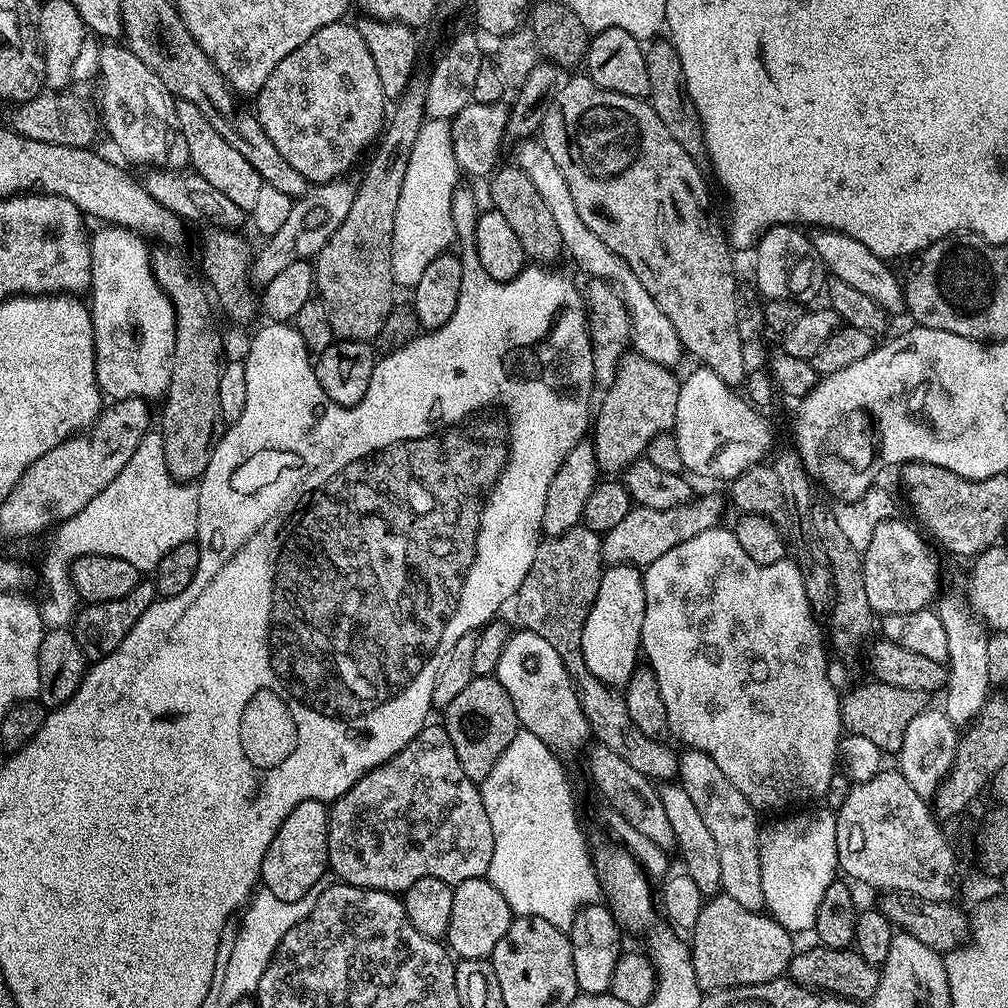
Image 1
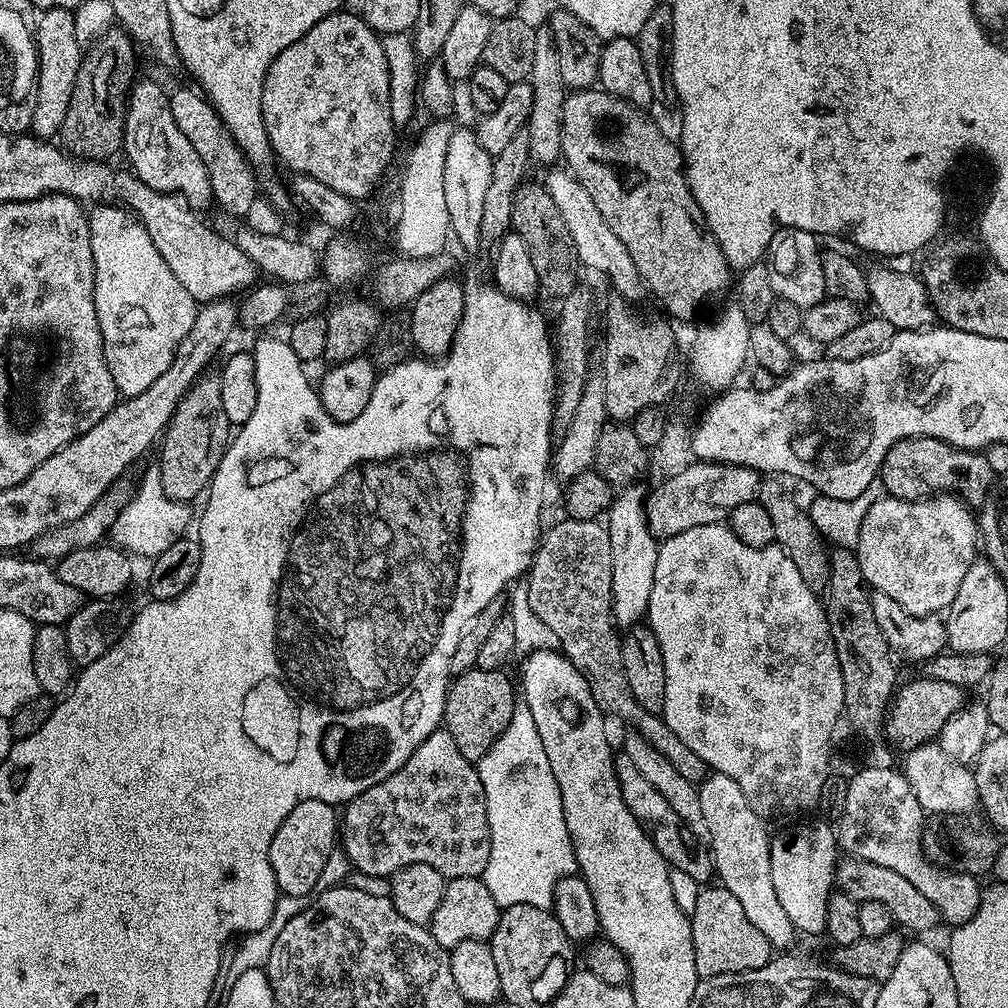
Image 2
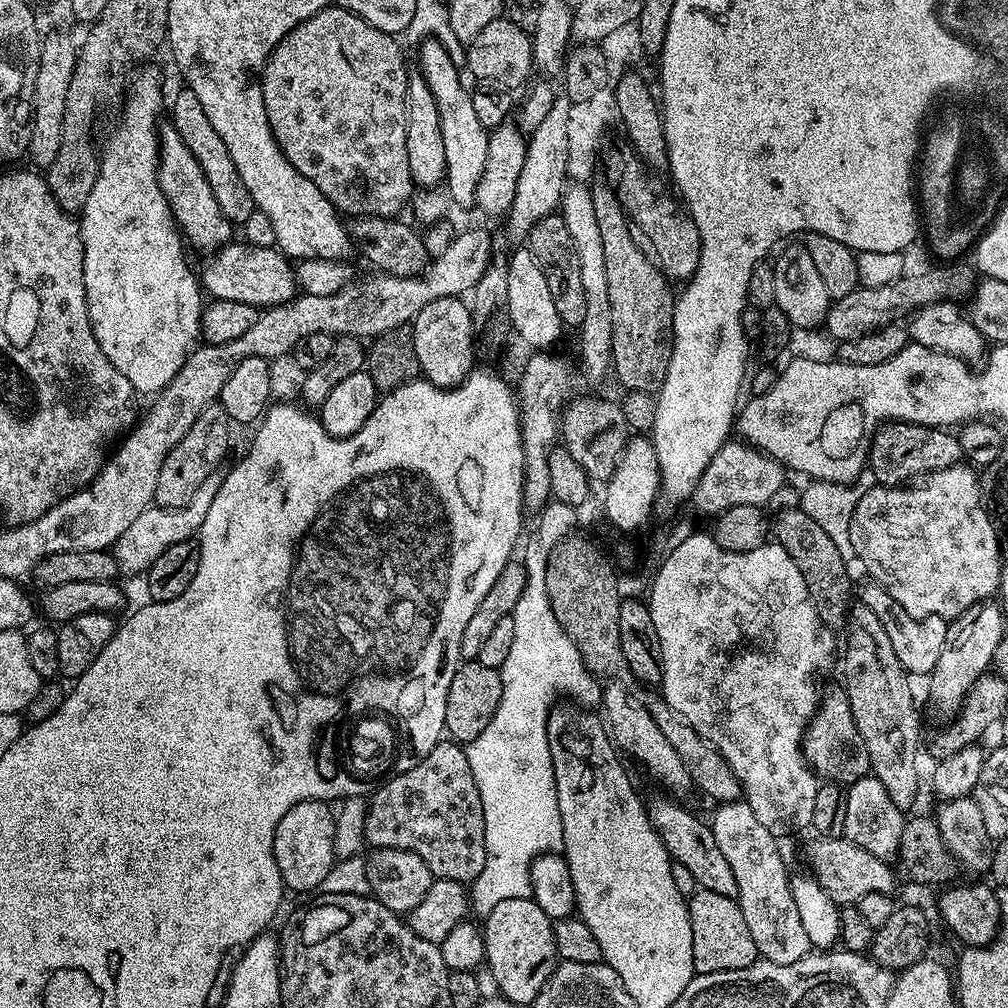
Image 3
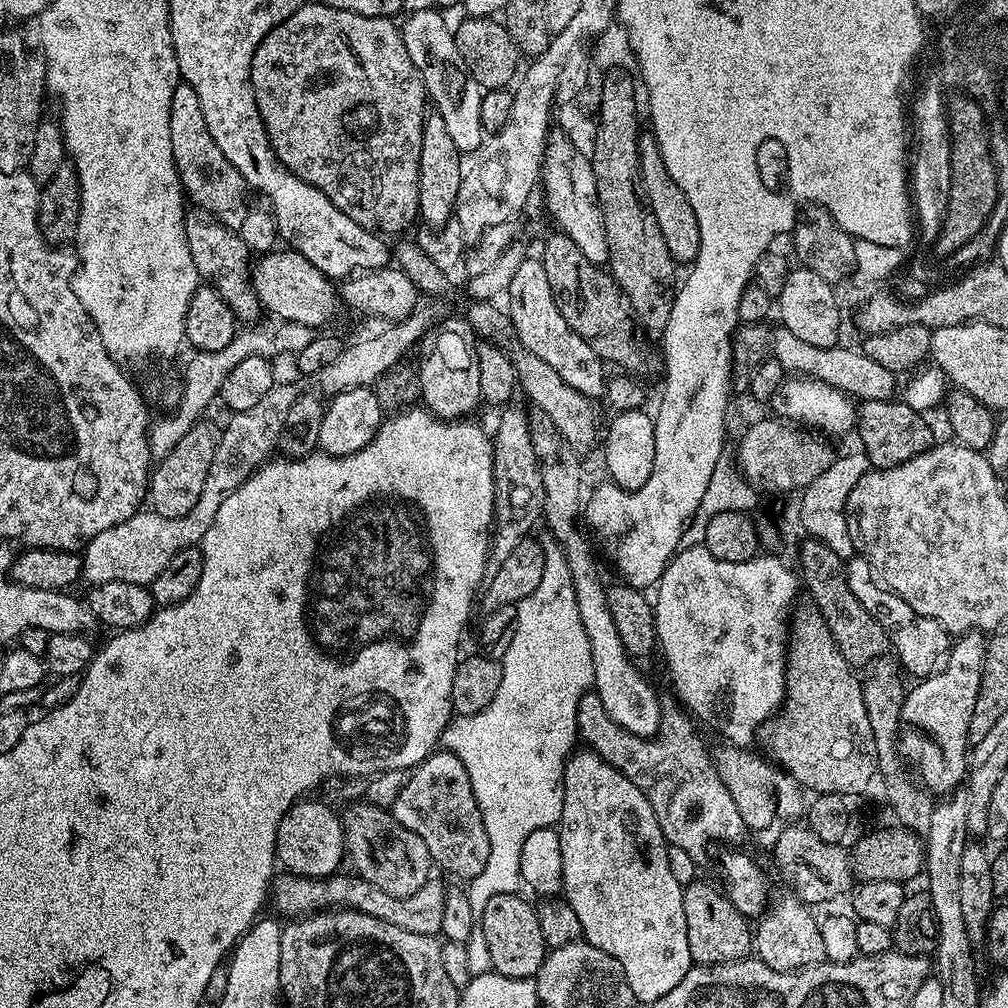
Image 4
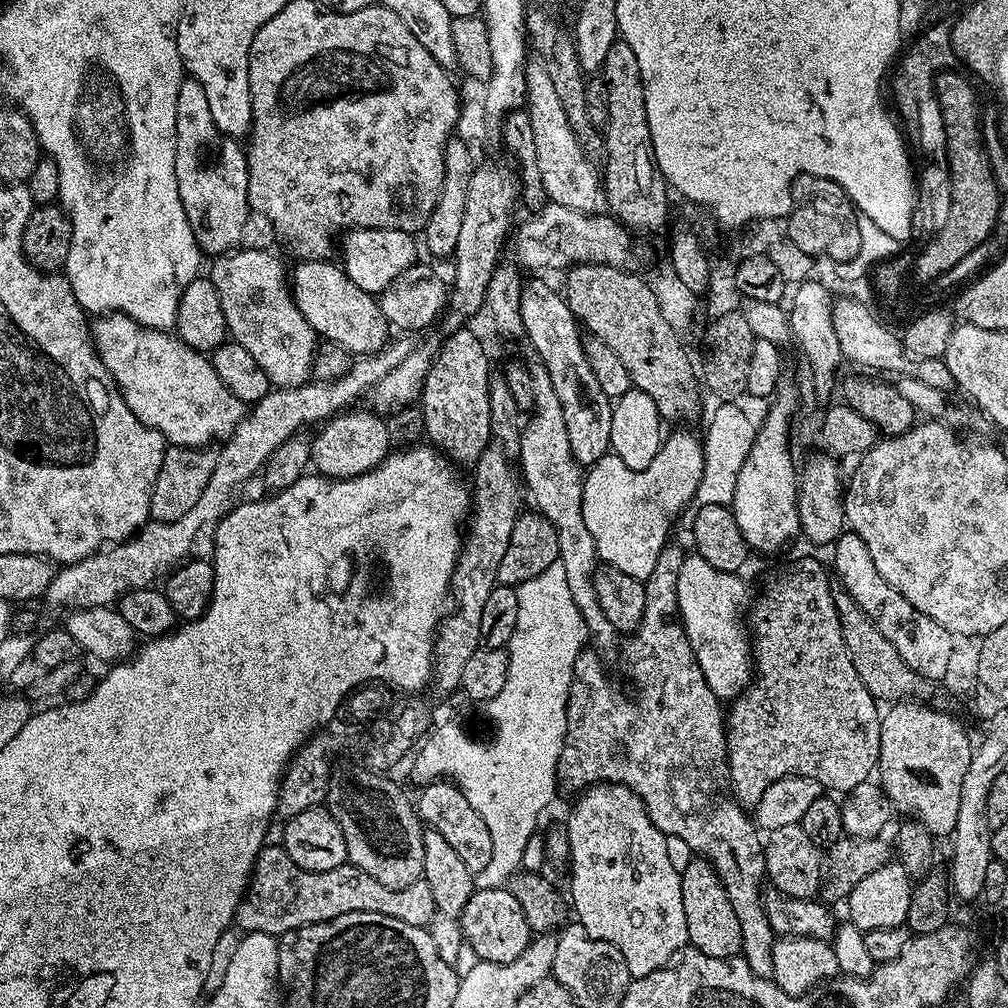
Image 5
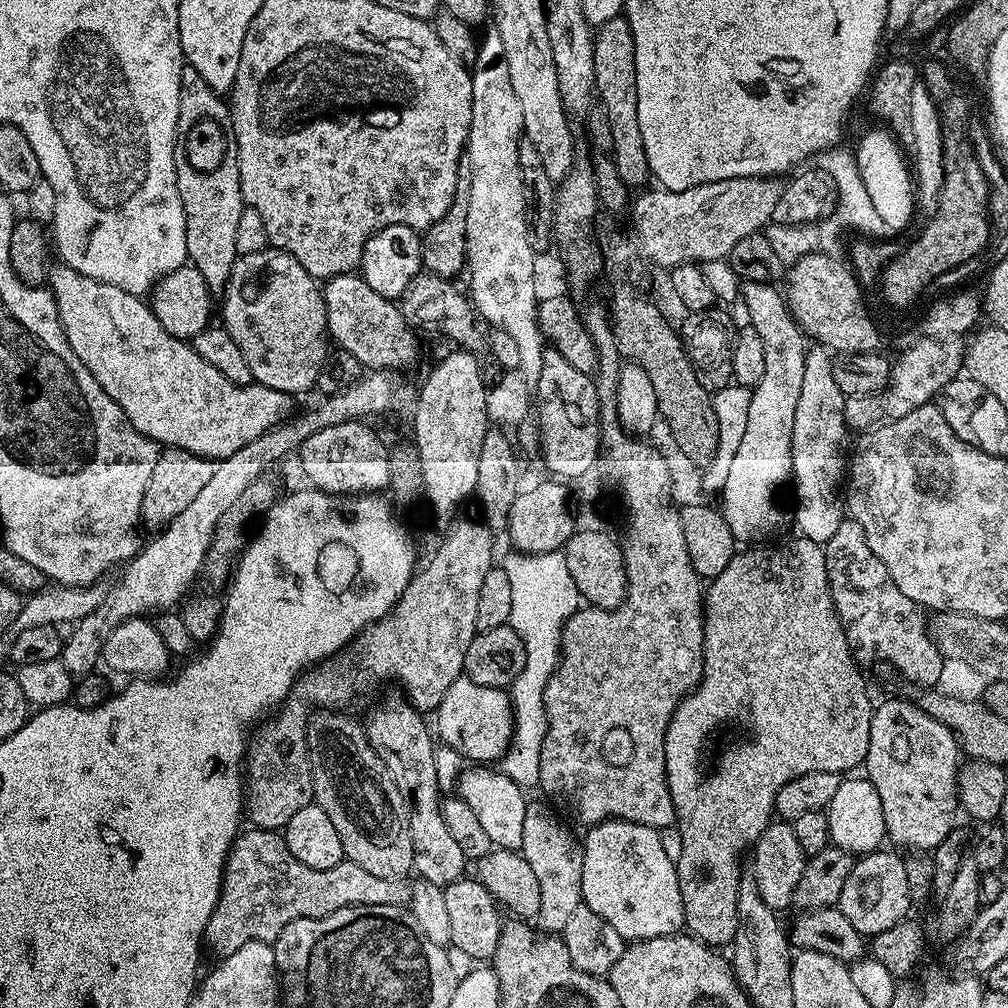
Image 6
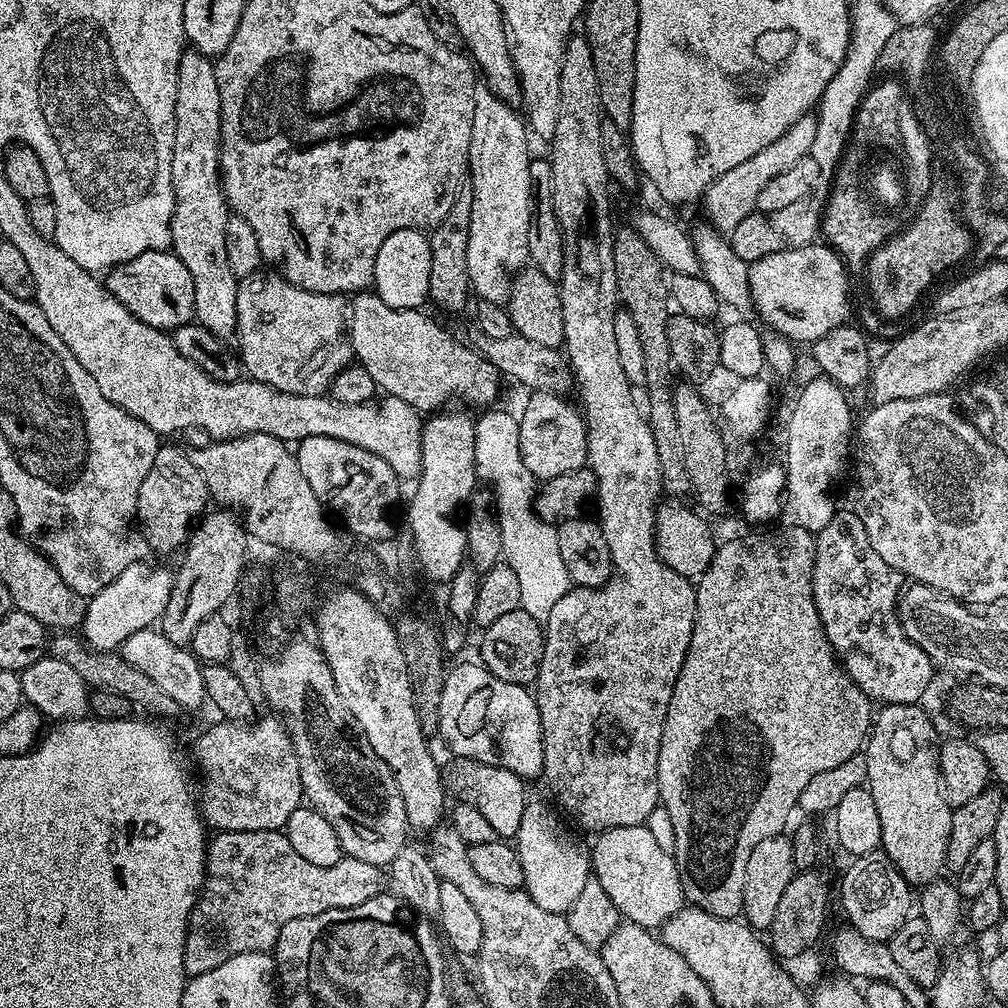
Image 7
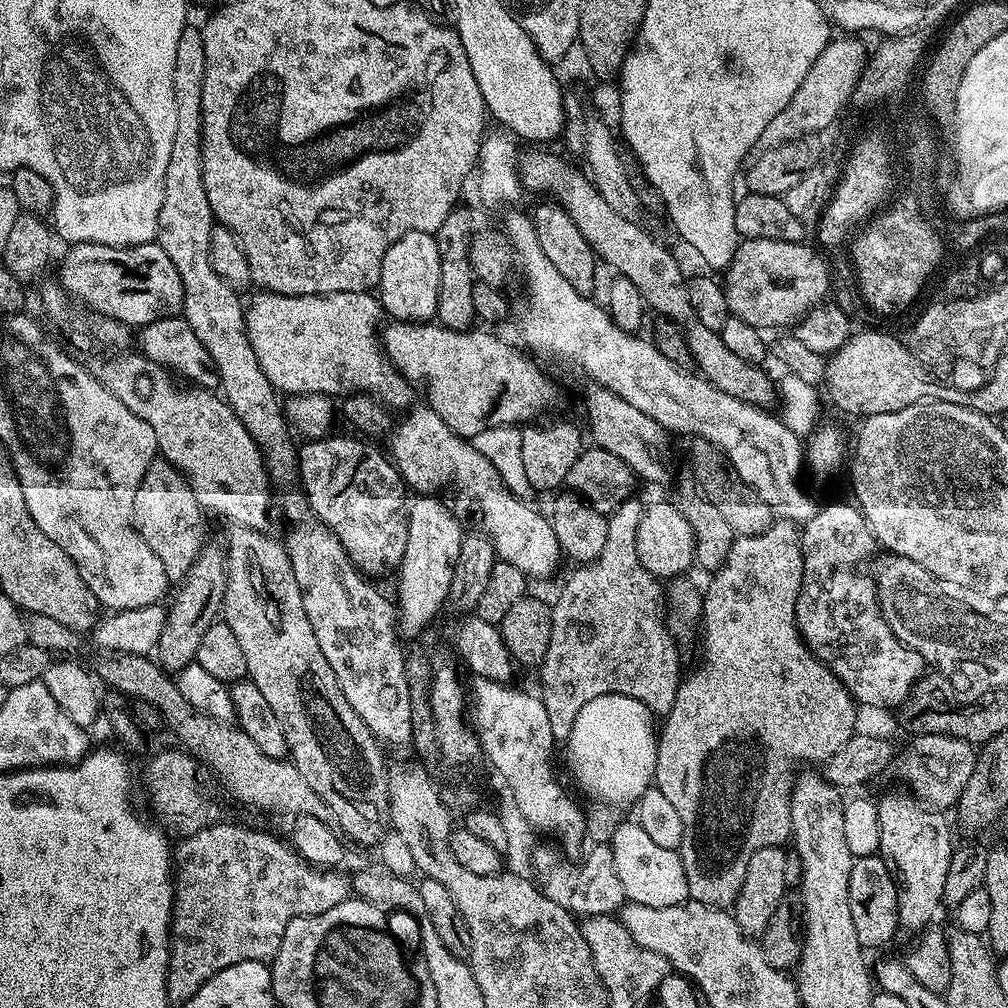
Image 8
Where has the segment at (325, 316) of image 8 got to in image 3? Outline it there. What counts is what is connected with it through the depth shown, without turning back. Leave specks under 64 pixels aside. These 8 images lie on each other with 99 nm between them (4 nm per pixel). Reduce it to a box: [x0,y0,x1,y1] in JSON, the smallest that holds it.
[158,122,234,254]

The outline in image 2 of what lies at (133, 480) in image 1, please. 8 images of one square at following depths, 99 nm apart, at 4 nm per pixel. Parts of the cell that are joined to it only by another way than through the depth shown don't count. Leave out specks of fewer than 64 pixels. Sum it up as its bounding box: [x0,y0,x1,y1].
[110,470,194,558]

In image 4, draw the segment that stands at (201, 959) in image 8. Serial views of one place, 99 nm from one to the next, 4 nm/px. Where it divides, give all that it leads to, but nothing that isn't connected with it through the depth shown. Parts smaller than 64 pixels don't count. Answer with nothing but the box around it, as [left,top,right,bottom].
[270,874,448,938]

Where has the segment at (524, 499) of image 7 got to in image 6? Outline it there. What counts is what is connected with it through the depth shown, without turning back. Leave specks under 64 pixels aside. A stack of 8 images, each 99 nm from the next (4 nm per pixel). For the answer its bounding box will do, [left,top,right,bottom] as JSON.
[502,551,581,786]

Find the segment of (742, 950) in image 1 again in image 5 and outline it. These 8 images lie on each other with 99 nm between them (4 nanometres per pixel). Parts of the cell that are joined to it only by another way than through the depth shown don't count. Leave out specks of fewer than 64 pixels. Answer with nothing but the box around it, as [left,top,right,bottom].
[680,858,742,958]

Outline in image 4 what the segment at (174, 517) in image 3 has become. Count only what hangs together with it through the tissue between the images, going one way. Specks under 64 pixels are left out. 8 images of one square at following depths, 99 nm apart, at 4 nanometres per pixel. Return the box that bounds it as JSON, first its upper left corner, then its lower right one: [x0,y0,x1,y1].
[82,382,298,586]

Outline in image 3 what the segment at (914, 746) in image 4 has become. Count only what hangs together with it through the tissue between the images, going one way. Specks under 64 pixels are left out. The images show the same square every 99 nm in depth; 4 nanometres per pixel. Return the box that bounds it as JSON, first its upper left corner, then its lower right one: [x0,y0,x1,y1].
[927,602,1006,718]

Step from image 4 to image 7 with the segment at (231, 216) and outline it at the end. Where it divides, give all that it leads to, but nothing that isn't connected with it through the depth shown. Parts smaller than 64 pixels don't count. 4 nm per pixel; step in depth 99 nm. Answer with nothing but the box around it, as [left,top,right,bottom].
[170,47,238,342]

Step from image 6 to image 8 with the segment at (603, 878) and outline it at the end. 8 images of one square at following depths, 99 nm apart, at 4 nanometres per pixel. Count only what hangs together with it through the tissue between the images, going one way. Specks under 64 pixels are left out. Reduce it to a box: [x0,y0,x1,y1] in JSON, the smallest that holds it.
[610,822,689,908]

